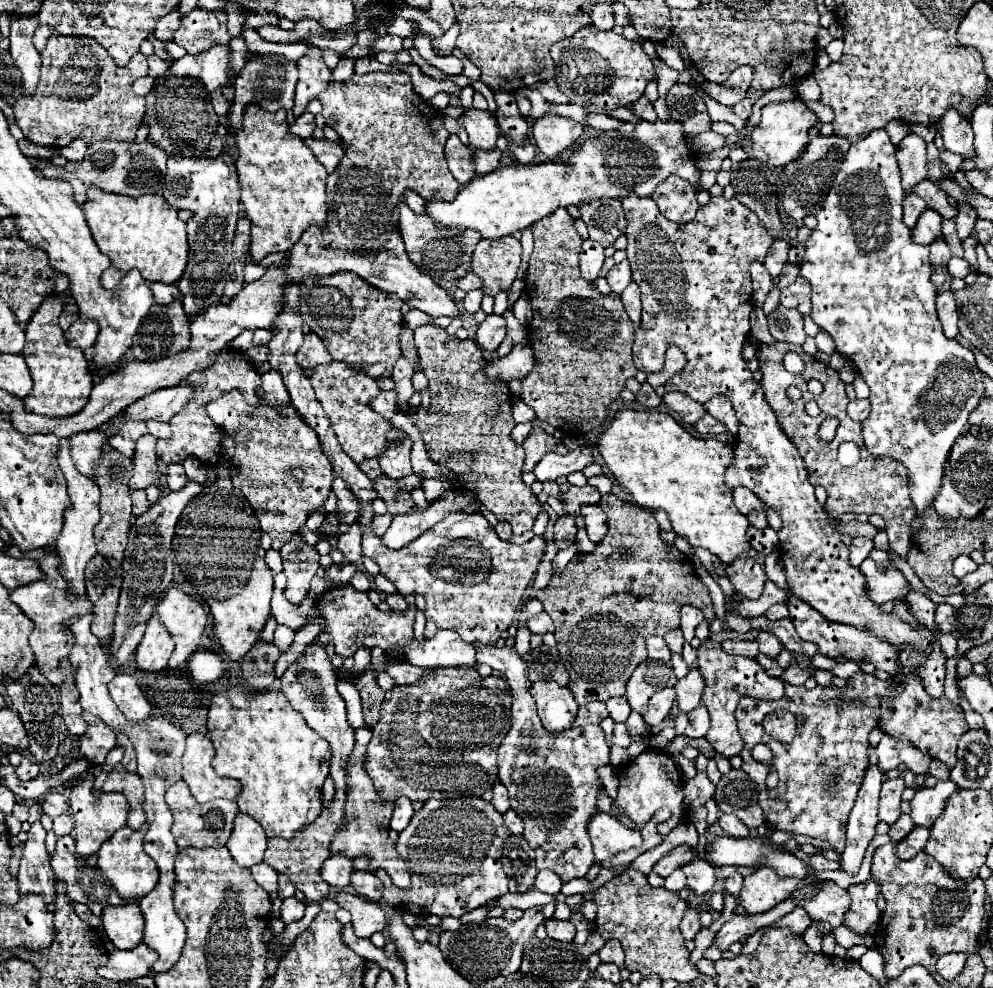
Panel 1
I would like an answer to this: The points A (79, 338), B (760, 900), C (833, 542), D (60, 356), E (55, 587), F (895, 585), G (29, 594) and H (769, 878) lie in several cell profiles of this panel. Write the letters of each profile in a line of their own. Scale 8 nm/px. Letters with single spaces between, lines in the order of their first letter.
A
B H
C
D
E G
F

